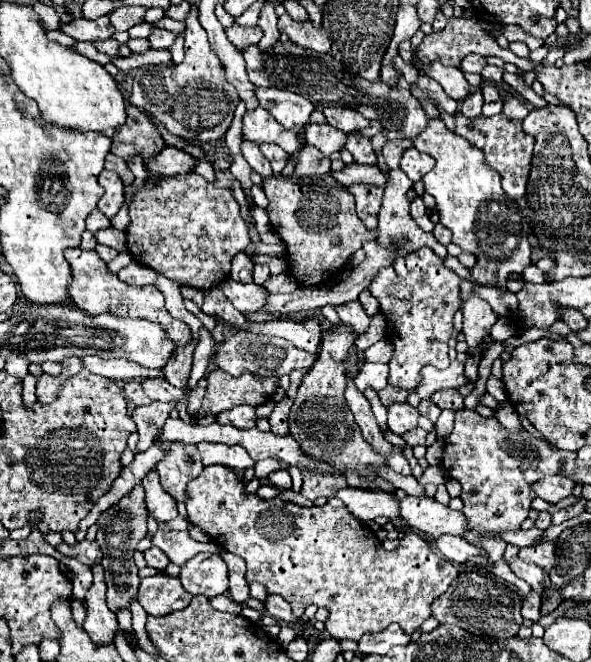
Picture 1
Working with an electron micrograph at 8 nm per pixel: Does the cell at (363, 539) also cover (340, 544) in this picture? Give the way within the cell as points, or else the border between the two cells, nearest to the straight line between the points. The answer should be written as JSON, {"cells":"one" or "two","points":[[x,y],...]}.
{"cells":"one","points":[[351,544]]}

